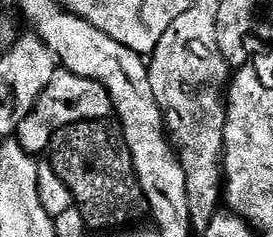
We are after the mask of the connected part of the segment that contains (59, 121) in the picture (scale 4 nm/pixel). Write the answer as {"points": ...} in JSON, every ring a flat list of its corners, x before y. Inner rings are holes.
{"points":[[57,72,31,109,31,114,19,126,17,131,17,145,26,154,39,156,51,144,51,137,61,128,72,126,78,122,102,122,110,119,113,114,111,100,106,89,91,79,79,78,68,72]]}

